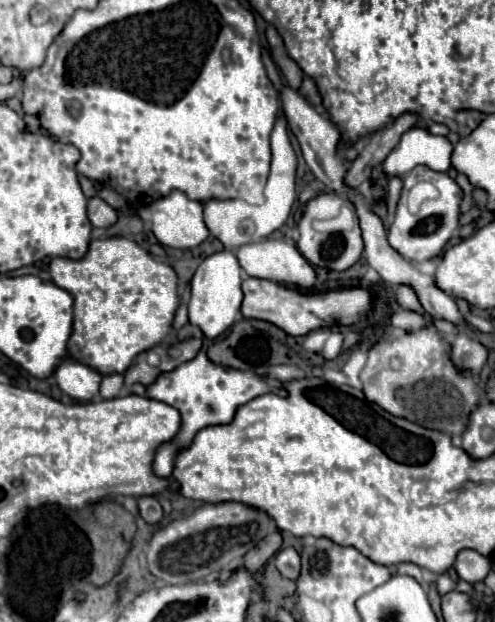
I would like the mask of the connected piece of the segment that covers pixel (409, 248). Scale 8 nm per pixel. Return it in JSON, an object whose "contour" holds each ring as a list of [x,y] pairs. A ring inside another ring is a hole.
{"contour":[[[425,165],[415,167],[411,173],[407,173],[407,177],[403,177],[403,191],[401,191],[401,199],[397,203],[395,221],[389,227],[389,235],[387,235],[389,245],[409,261],[419,263],[419,261],[437,257],[441,253],[441,249],[445,247],[445,243],[453,237],[455,229],[459,227],[461,201],[463,201],[463,189],[457,185],[457,181],[453,177],[449,177],[449,173],[435,173],[435,171],[427,169]],[[419,181],[435,181],[435,187],[439,189],[439,199],[423,203],[419,213],[409,213],[407,211],[407,193]]]}

